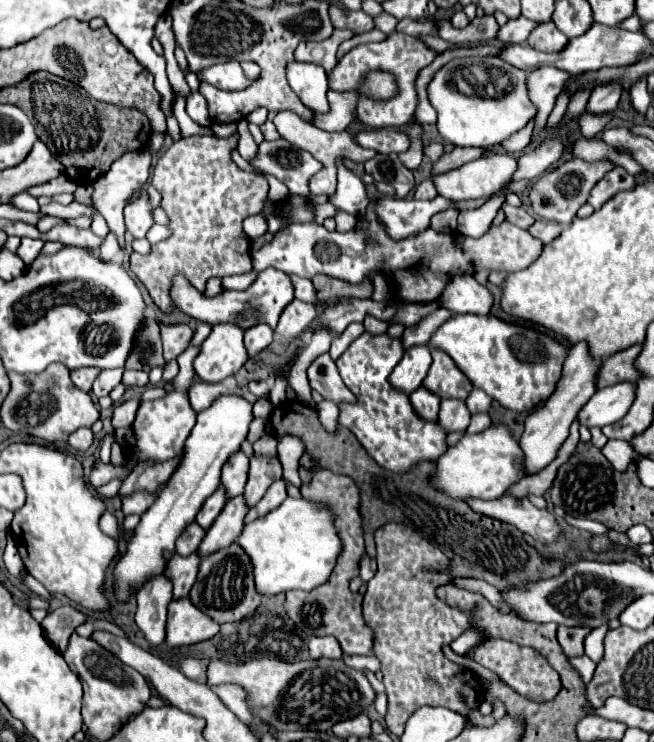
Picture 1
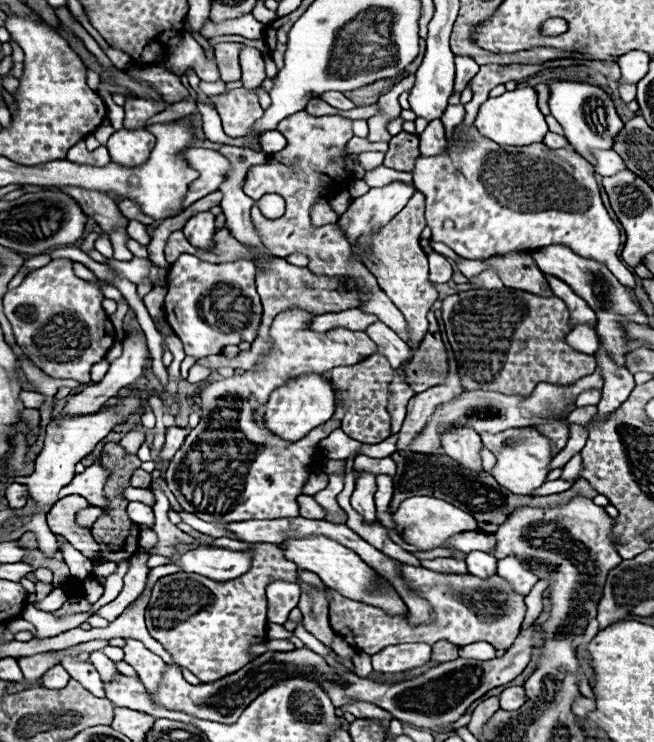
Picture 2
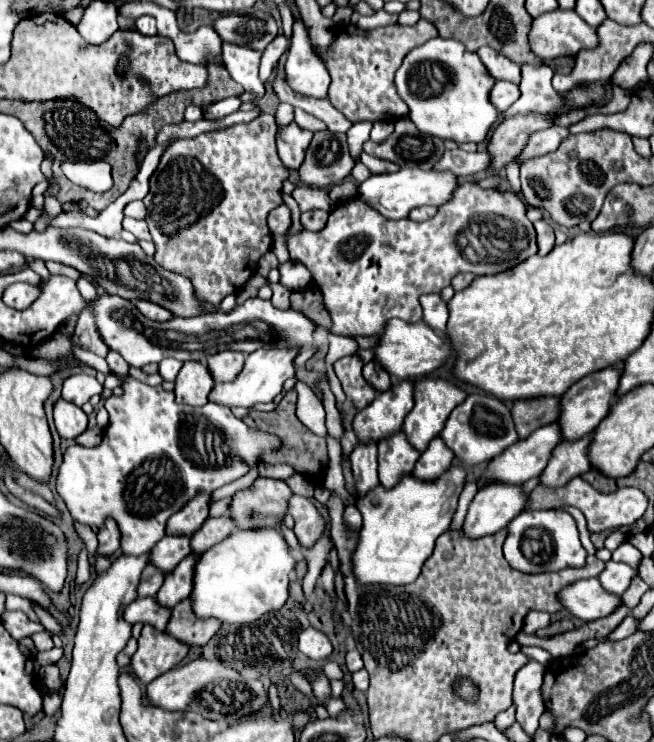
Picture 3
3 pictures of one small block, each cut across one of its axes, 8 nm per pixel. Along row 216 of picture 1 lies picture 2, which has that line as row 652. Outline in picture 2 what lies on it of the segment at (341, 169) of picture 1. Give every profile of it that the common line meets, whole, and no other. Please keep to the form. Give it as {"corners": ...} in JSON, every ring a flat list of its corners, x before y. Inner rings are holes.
{"corners":[[356,652,354,654,354,658,352,658,352,662,354,662,354,672,356,672,356,676,360,676,360,678,366,678,370,672,372,672,372,666,370,666,370,656,364,656,364,652]]}

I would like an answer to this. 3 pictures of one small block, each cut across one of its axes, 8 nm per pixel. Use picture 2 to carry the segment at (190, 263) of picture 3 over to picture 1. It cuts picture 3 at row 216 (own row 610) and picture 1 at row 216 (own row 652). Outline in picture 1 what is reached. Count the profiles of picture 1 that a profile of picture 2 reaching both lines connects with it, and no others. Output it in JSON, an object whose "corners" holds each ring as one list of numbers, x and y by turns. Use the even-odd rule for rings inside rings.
{"corners":[[232,134,230,138,216,138,216,136,188,136,178,142,174,142,162,158,158,158,150,184,162,194,162,208,170,216,170,230,172,236,164,242,158,242,152,246,152,252,148,256,132,252,130,256,130,270,138,276,138,280,146,286,150,298,154,304,164,312,170,314,176,304,168,296,172,288,172,278,176,274,182,274,196,290,204,292,208,278,222,278,232,274,244,274,252,270,250,260,250,242,248,236,242,230,242,220,248,216,254,216,264,206,264,198,268,196,268,180,264,176,258,176,254,172,240,170,230,150,236,148,238,136]]}

